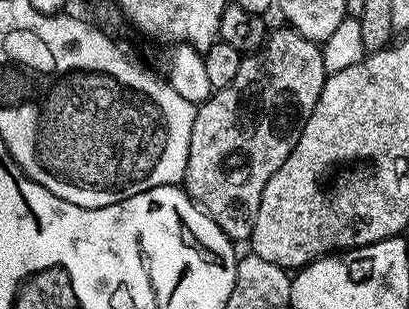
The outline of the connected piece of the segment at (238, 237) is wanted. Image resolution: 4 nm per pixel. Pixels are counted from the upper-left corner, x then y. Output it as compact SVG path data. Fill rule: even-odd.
M281 24L278 30L270 29L268 31L265 42L261 45L260 50L254 50L253 53L242 57L239 64L239 72L235 76L235 80L231 80L231 84L227 84L221 90L214 90L206 102L200 103L197 106L195 124L191 124L191 144L187 148L187 168L185 169L183 189L205 213L211 216L211 220L215 220L215 224L219 224L221 231L234 243L248 243L252 239L253 229L255 228L255 216L259 216L259 200L263 200L263 188L267 188L267 180L271 180L271 176L275 176L275 172L279 172L279 168L283 168L283 160L287 160L287 156L291 156L291 152L295 148L295 144L299 140L299 136L303 132L311 112L319 100L319 92L323 92L323 84L326 77L321 46L310 38L304 38L292 26Z

